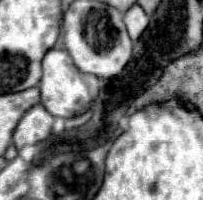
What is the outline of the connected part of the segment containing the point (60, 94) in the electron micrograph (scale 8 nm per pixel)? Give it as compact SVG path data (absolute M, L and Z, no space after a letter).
M51 49L43 59L43 79L39 81L39 89L41 89L41 103L45 105L45 109L49 109L49 113L53 113L55 117L69 119L85 113L91 107L91 103L99 95L99 79L89 75L89 87L87 87L87 75L75 67L69 53L61 49Z

